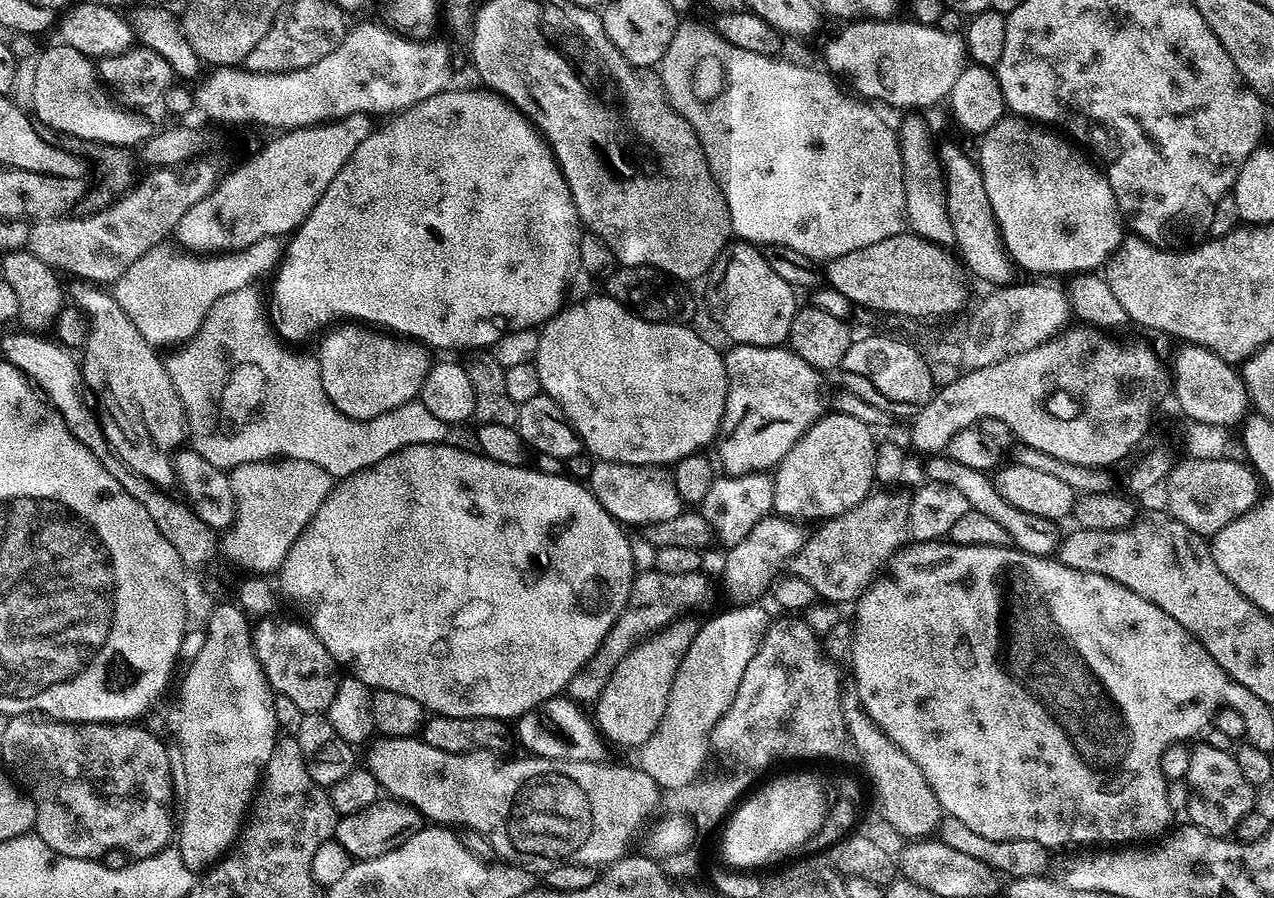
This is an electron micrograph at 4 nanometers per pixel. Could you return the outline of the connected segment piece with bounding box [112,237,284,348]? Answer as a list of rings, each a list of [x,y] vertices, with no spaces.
[[[281,237],[259,239],[238,252],[202,255],[170,245],[165,242],[152,247],[112,286],[115,300],[155,348],[188,343],[219,298],[251,287],[260,274],[269,275],[284,253]]]

